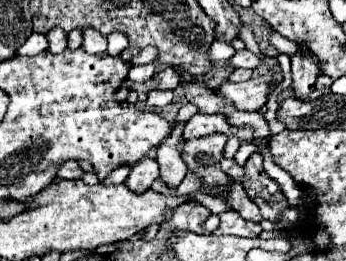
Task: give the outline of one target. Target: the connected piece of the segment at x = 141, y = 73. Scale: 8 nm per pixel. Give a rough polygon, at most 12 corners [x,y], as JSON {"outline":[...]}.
{"outline":[[155,63],[135,65],[129,79],[143,83],[157,71]]}

